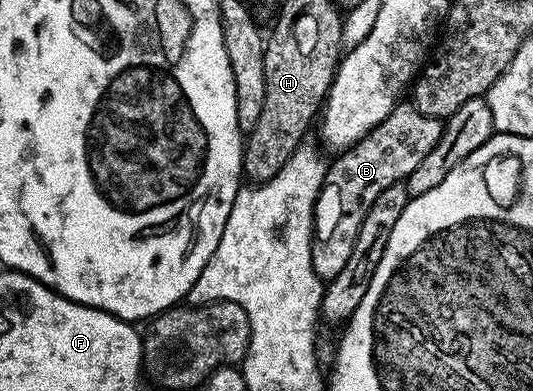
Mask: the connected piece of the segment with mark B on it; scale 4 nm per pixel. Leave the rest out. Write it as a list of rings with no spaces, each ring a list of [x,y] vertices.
[[[396,106],[368,135],[346,151],[338,152],[335,160],[330,160],[326,179],[315,201],[312,233],[312,267],[319,280],[330,281],[341,273],[345,261],[349,261],[349,253],[353,253],[353,241],[357,241],[369,205],[373,205],[389,185],[406,181],[441,137],[444,120],[429,117],[414,106],[403,106]]]

